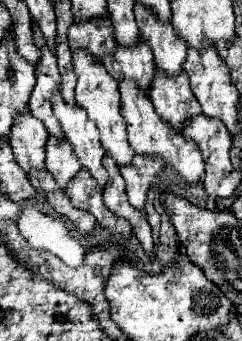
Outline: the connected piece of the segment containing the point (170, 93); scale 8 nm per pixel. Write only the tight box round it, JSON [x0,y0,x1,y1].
[151,72,201,132]

